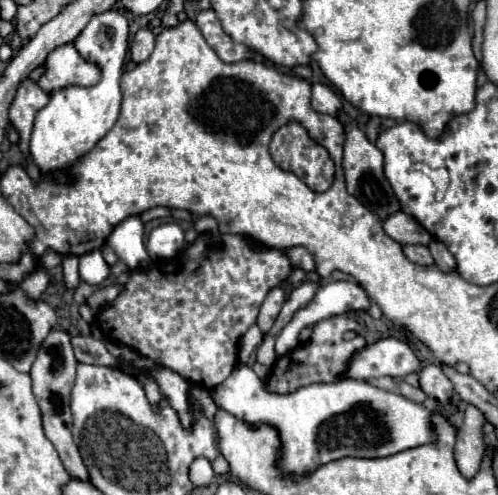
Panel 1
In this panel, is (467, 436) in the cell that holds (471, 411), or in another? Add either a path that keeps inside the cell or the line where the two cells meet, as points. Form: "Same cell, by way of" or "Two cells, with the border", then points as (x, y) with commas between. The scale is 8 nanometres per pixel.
Same cell, by way of (472, 424)

